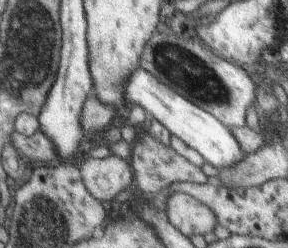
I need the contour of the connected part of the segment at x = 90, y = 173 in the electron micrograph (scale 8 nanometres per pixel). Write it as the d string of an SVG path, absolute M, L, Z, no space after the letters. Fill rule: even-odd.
M113 155L101 159L86 157L80 163L84 188L98 201L110 203L122 189L134 183L128 159Z

